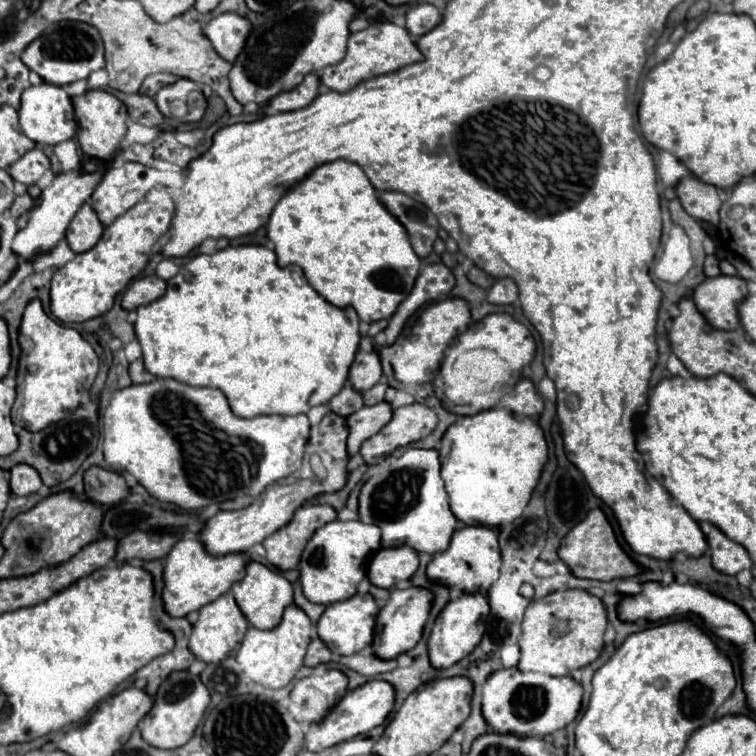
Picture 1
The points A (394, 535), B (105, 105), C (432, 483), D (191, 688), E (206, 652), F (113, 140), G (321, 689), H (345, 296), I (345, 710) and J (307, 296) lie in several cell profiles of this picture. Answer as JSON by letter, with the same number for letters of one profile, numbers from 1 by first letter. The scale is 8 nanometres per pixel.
{"A":1,"B":2,"C":1,"D":3,"E":4,"F":2,"G":5,"H":6,"I":7,"J":8}

